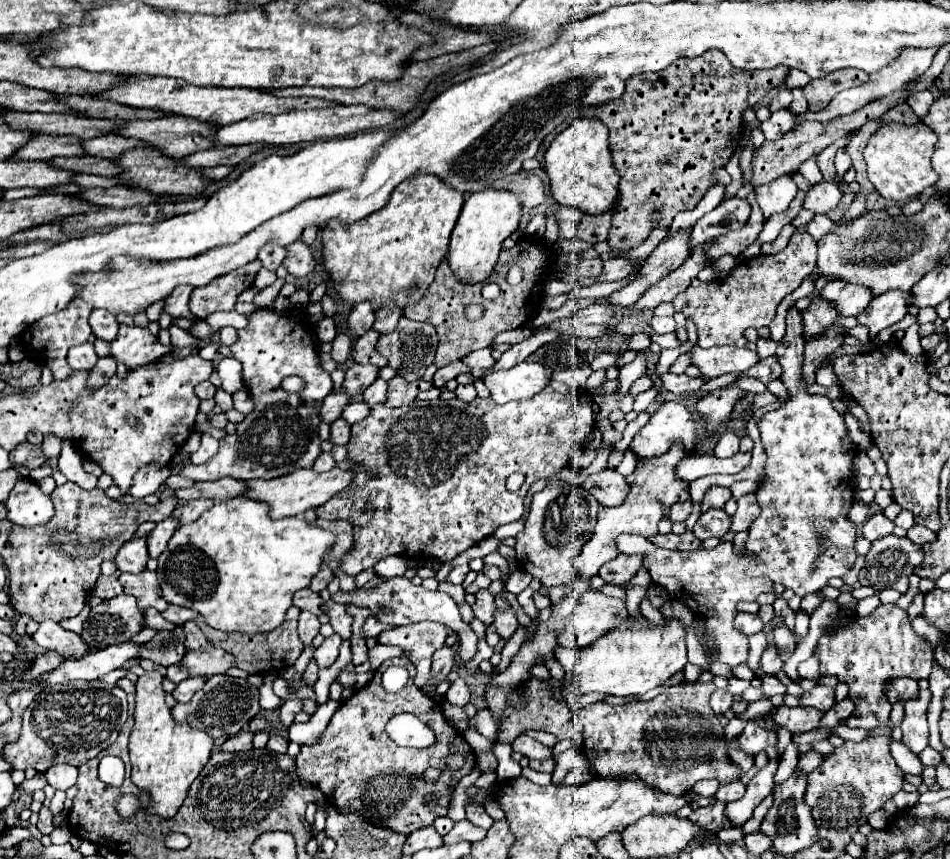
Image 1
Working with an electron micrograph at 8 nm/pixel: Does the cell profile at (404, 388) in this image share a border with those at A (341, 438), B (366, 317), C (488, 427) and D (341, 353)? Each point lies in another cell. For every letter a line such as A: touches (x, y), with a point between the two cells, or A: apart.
A: apart
B: apart
C: touches (399, 406)
D: apart

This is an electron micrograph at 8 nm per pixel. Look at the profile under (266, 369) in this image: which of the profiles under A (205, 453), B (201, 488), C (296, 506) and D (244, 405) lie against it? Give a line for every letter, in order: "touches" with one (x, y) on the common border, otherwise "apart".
A: touches (208, 459)
B: touches (222, 478)
C: touches (279, 476)
D: touches (251, 399)

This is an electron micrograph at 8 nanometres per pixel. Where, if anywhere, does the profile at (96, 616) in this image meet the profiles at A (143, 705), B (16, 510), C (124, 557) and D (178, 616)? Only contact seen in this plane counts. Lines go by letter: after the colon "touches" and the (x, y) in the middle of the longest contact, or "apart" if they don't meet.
A: apart
B: apart
C: apart
D: apart

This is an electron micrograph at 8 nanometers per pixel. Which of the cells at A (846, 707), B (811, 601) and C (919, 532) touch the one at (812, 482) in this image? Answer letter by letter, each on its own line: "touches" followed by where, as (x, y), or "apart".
A: apart
B: touches (810, 593)
C: apart

